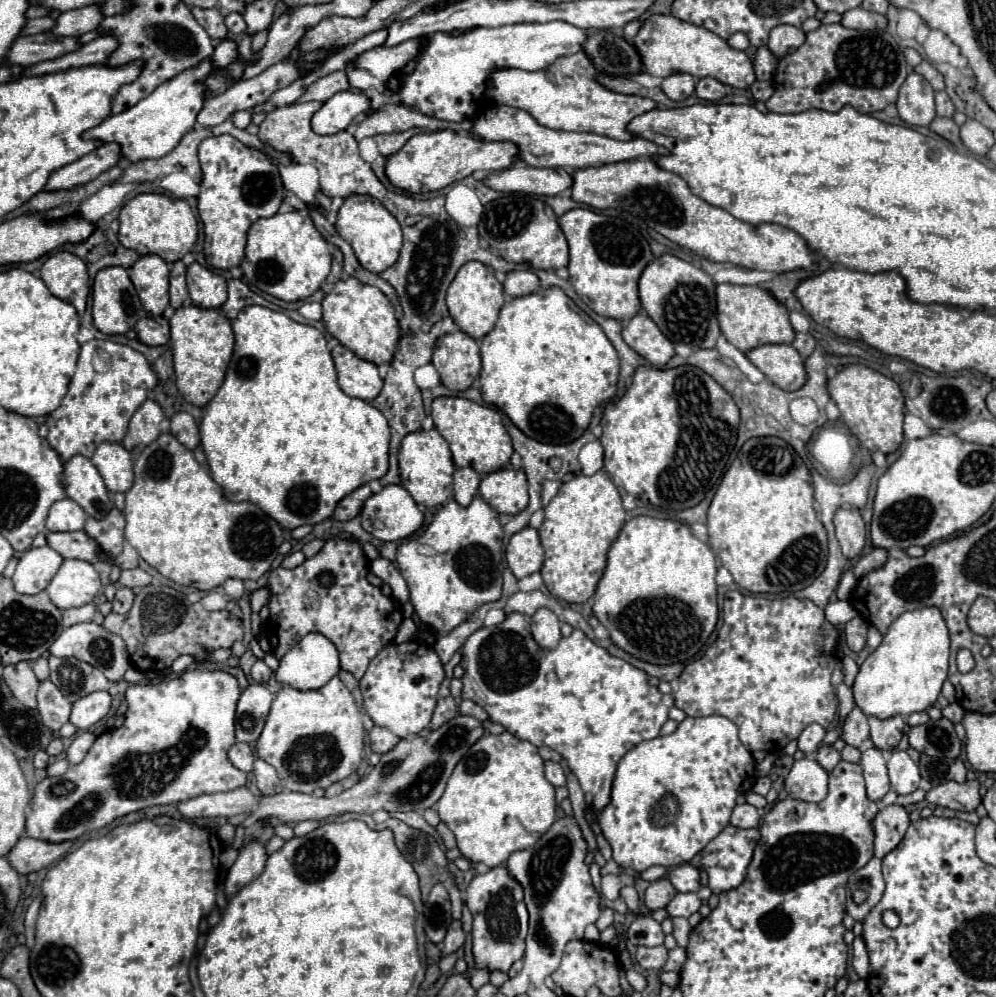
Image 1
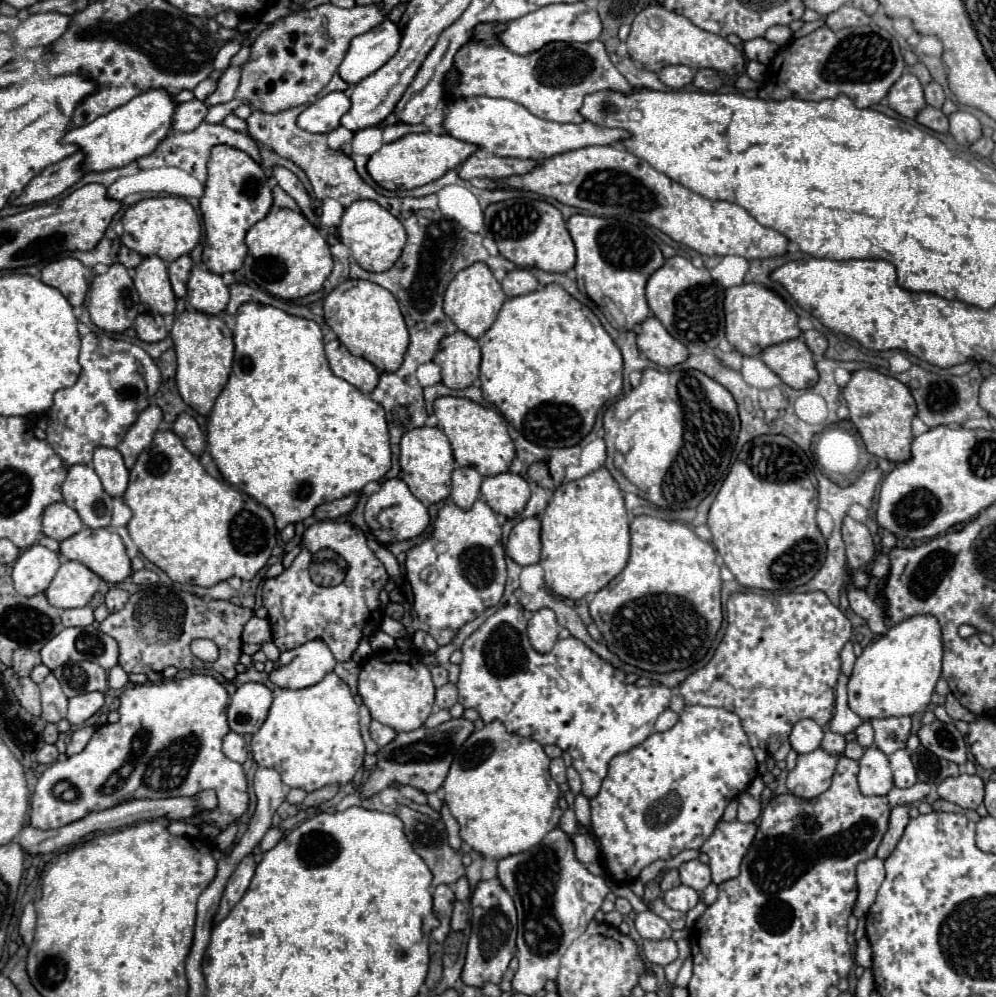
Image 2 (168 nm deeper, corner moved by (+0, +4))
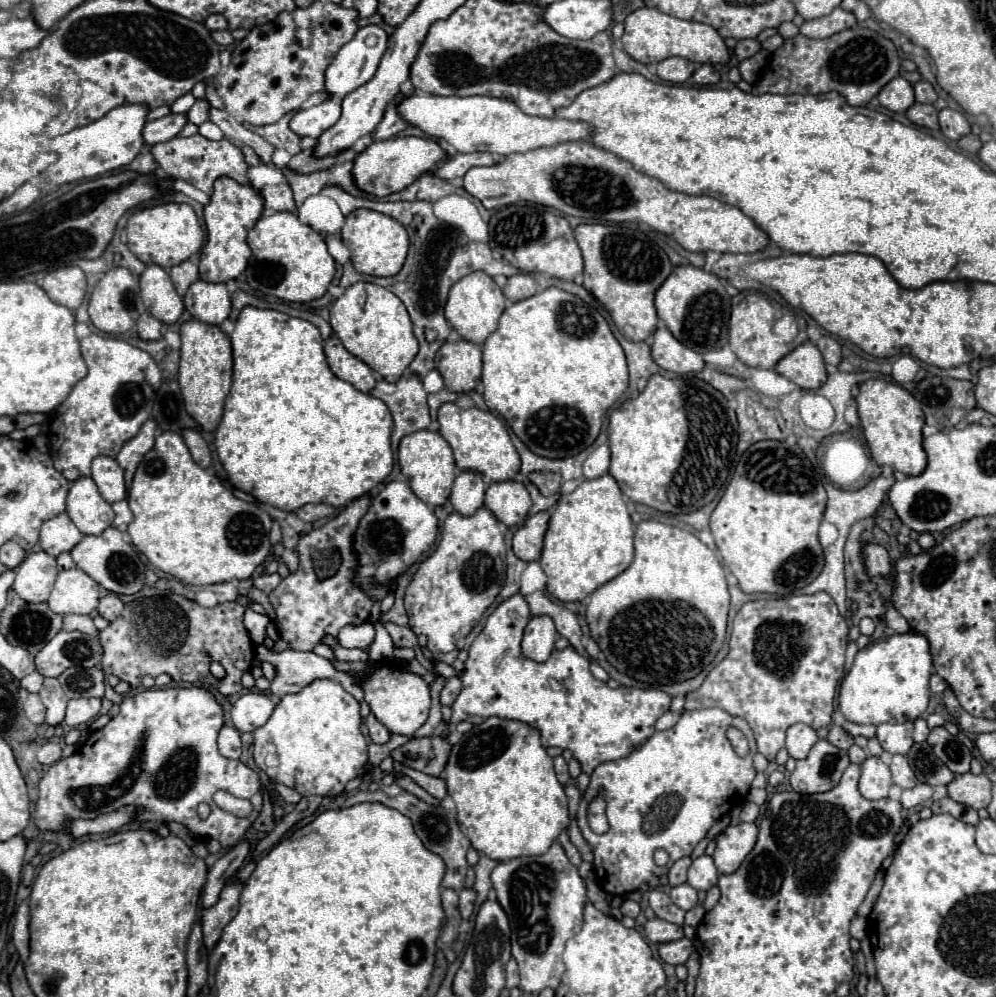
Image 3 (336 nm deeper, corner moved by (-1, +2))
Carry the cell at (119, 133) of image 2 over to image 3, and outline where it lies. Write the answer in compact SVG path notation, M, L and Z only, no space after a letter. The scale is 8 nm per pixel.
M122 105L112 109L108 115L104 115L98 121L92 121L84 127L76 127L66 135L58 135L48 141L46 149L54 151L58 159L48 165L42 175L34 177L30 183L36 185L62 185L62 183L72 183L78 179L90 179L96 175L104 175L106 171L114 171L122 165L128 165L142 149L142 127L146 123L148 115L146 105Z

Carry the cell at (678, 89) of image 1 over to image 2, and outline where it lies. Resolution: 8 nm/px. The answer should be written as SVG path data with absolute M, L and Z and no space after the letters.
M669 65L659 71L659 79L673 91L679 91L685 85L689 85L693 81L693 75L695 75L695 71L685 65Z

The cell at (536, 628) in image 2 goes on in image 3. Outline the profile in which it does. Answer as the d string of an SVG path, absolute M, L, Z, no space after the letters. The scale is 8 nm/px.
M546 615L532 617L524 629L522 653L536 663L544 663L554 651L556 637L558 637L558 631L554 629L554 623L550 621L550 617Z

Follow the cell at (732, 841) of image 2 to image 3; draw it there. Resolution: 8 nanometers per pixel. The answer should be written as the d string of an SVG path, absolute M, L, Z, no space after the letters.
M754 823L728 825L716 839L714 863L718 873L734 873L744 857L754 849L758 827Z

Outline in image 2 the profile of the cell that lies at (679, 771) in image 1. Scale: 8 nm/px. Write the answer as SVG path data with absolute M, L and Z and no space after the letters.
M685 707L675 727L649 735L641 745L611 759L601 791L591 799L591 821L603 845L603 865L615 883L629 883L639 871L657 861L671 859L683 849L699 849L715 831L725 807L757 777L757 761L741 721L719 707Z

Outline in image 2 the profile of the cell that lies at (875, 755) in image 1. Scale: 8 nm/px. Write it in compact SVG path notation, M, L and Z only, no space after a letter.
M873 747L865 749L865 755L859 759L859 789L863 795L887 795L893 787L893 775L889 769L887 755Z

